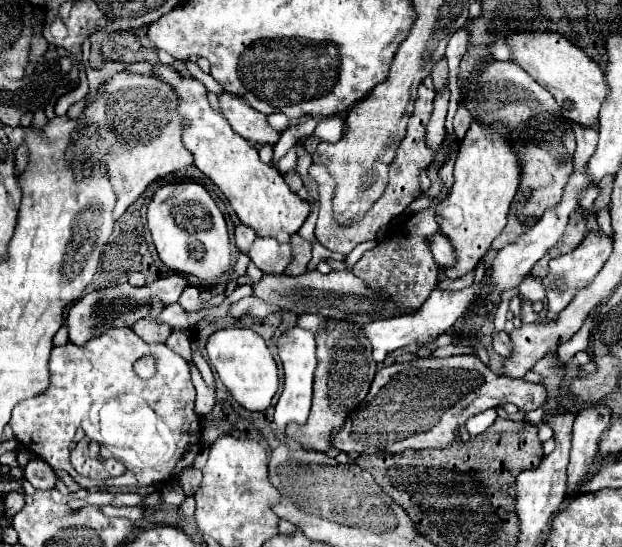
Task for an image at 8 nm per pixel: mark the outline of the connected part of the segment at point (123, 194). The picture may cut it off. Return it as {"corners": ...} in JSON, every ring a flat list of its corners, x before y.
{"corners":[[117,73,107,81,105,93,89,109,89,129,75,135,69,159,79,167,87,155,105,161,111,175,111,185,117,191,115,219,157,179,167,177,177,169,193,165,193,155,183,147,183,121,177,115,179,97,171,85,145,75]]}

